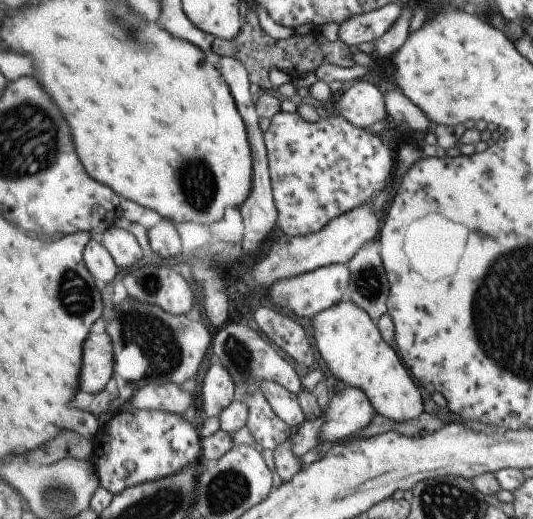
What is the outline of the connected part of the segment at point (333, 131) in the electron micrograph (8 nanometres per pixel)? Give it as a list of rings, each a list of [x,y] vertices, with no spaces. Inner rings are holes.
[[[279,111],[262,138],[277,212],[276,232],[286,236],[319,231],[331,218],[371,202],[371,197],[393,179],[393,143],[383,145],[376,134],[352,126],[341,116],[329,115],[309,123],[296,111]]]

